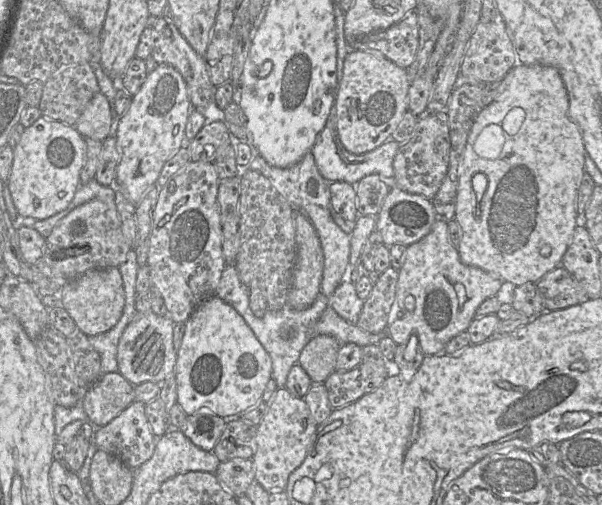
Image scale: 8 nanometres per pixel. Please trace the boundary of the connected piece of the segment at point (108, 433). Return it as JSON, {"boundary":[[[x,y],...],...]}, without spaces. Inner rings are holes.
{"boundary":[[[134,401],[108,424],[95,427],[91,442],[99,450],[118,457],[129,468],[135,469],[152,457],[157,439],[145,415],[145,403]]]}

